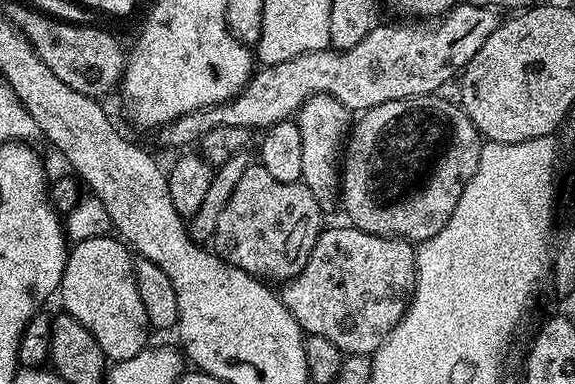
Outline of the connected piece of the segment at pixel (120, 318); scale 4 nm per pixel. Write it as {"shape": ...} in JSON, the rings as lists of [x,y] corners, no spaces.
{"shape":[[[105,233],[73,242],[62,273],[58,299],[64,302],[63,310],[67,314],[73,315],[82,325],[86,325],[94,341],[98,341],[105,360],[118,364],[130,357],[138,357],[138,353],[142,353],[145,347],[149,346],[150,328],[146,317],[146,305],[142,305],[142,297],[138,297],[134,255],[128,244],[119,238]]]}

